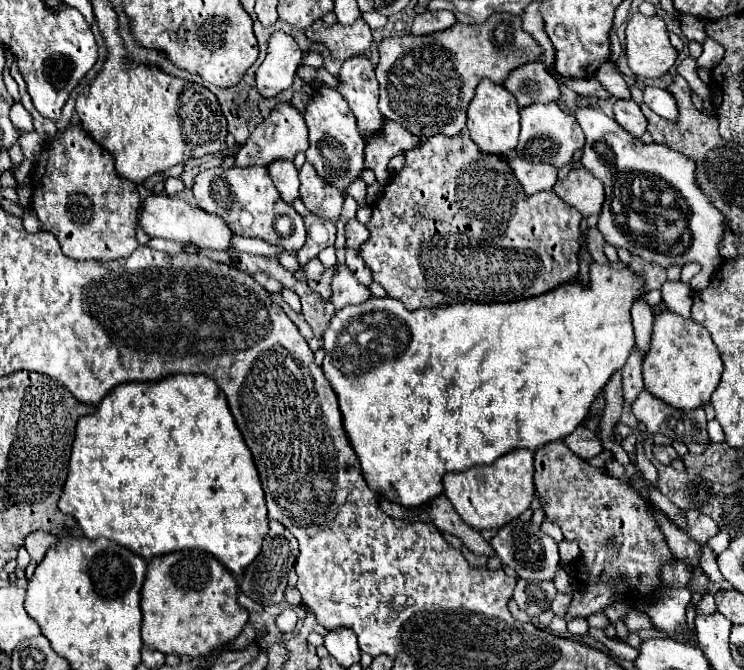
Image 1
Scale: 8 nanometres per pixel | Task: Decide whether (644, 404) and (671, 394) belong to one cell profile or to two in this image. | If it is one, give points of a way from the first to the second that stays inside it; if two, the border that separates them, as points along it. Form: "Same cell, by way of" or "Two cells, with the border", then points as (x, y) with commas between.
Two cells, with the border (644, 389), (651, 392), (656, 398), (663, 400), (666, 404), (680, 410), (690, 411), (703, 407)

